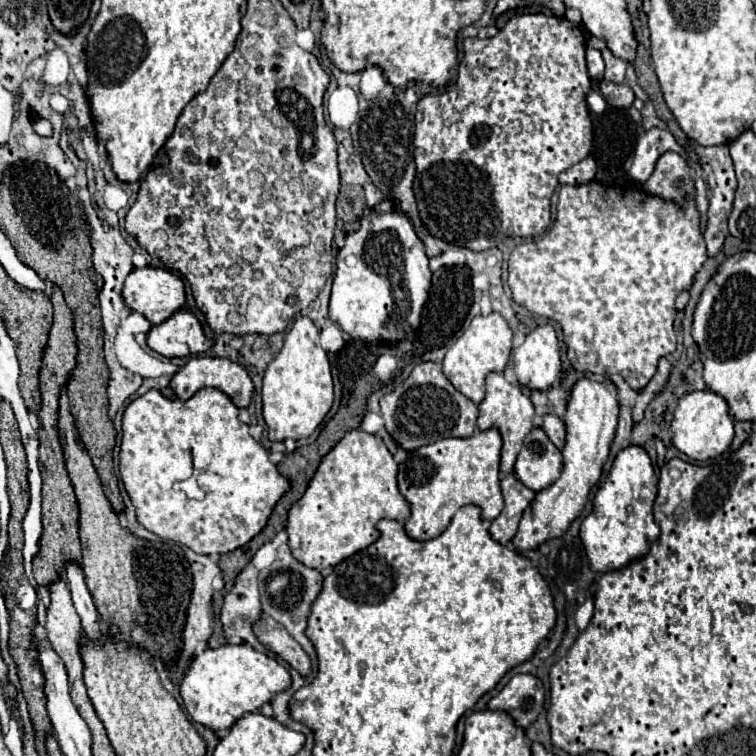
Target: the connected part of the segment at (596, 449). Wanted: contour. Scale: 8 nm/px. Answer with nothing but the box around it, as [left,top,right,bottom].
[512,379,618,551]

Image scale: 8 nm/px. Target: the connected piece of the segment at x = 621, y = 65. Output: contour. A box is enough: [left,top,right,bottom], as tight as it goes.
[602,49,628,83]

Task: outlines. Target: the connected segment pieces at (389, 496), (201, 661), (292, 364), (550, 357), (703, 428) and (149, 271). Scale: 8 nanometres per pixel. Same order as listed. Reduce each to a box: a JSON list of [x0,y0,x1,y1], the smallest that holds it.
[[286,429,410,571],[180,645,290,731],[262,317,334,441],[512,325,562,391],[672,391,734,461],[122,267,186,325]]

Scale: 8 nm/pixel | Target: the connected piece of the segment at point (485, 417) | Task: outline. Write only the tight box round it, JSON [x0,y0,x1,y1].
[478,373,534,473]

